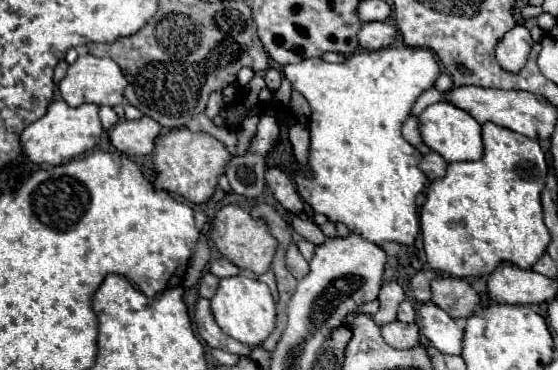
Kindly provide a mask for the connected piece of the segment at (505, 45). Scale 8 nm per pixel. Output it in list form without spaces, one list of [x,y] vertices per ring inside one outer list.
[[[516,23],[496,45],[496,59],[506,71],[520,71],[532,49],[532,37],[524,23]]]

